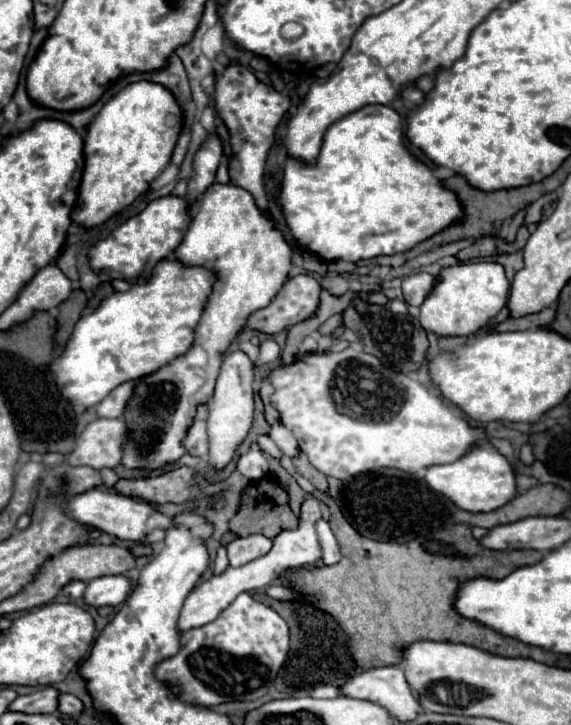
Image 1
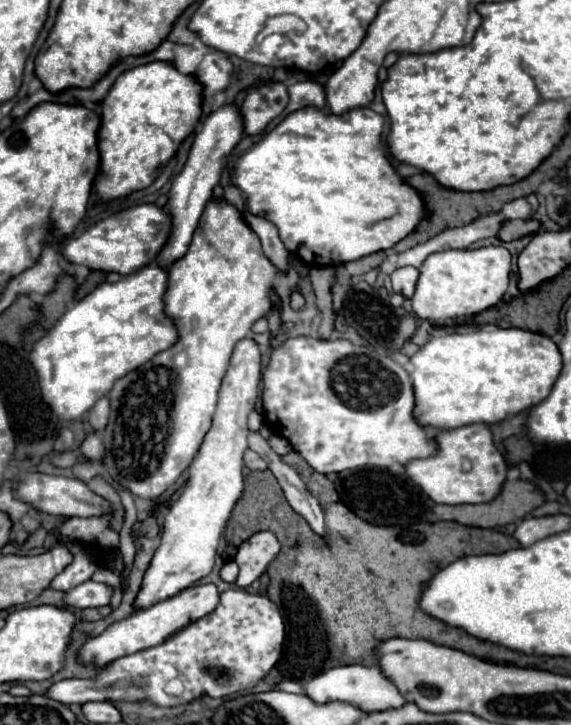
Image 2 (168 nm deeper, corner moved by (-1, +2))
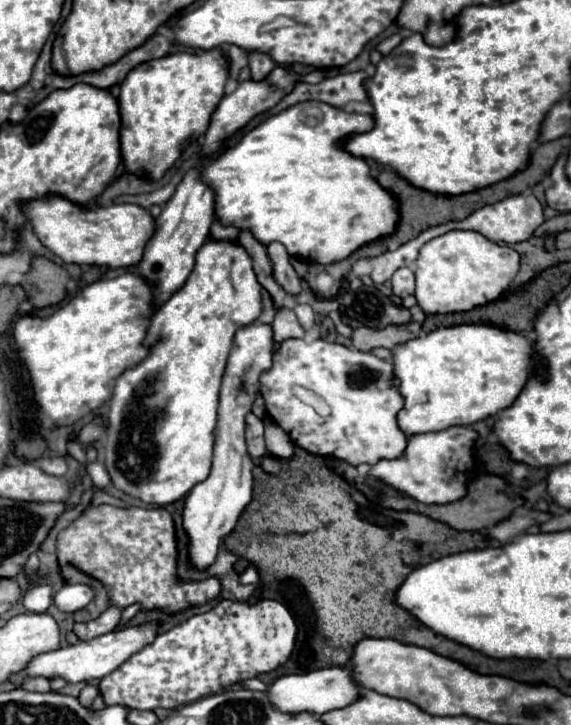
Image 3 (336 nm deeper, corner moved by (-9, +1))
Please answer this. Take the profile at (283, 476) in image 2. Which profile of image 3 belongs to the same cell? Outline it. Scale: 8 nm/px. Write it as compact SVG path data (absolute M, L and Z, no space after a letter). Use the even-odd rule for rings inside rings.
M254 414L246 416L246 444L248 444L250 456L256 460L268 454L268 448L264 442L264 422Z

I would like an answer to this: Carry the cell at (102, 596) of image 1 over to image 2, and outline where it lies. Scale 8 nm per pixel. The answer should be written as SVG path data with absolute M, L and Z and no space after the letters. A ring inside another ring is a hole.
M84 581L78 587L70 589L64 593L64 603L66 607L76 607L76 609L86 609L86 607L102 607L108 605L112 597L112 587L96 581Z

